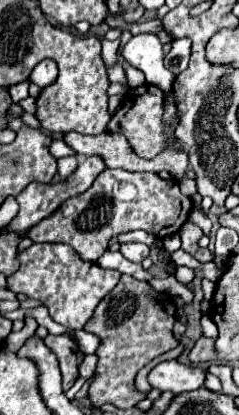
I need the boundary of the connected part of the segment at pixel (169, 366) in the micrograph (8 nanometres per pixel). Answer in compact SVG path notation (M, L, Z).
M176 359L170 361L162 361L158 363L150 375L148 375L148 383L154 389L160 391L172 391L174 395L184 393L184 391L194 391L200 389L204 383L204 371L200 367L194 365L182 365Z

